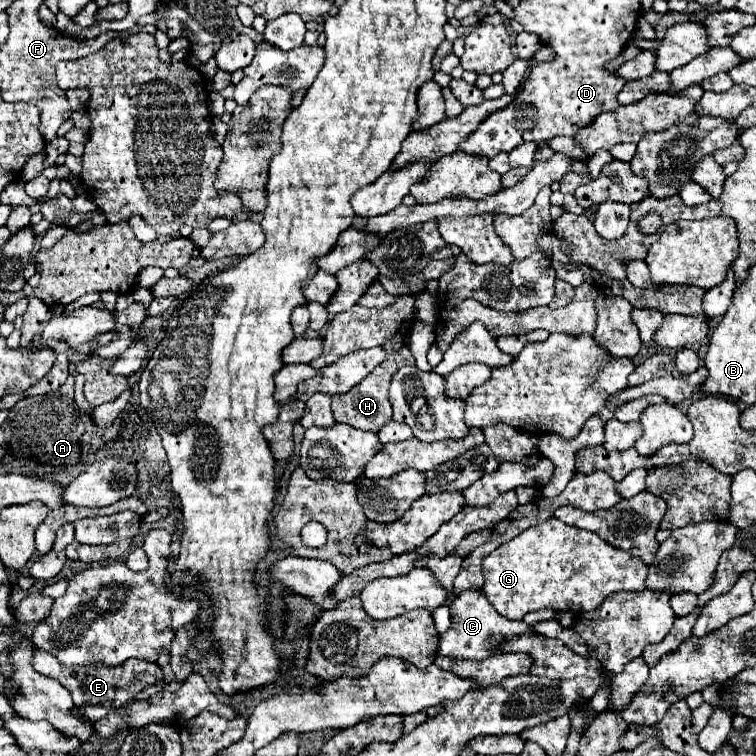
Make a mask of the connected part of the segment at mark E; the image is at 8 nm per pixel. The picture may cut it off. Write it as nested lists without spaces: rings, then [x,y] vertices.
[[[38,648],[34,654],[34,670],[38,670],[44,676],[56,678],[72,694],[74,704],[82,706],[82,714],[90,720],[106,716],[110,710],[120,708],[128,700],[136,698],[144,688],[154,686],[158,680],[162,680],[162,668],[152,662],[140,662],[136,658],[130,658],[120,666],[64,666],[56,662],[52,654],[46,654],[46,650]]]

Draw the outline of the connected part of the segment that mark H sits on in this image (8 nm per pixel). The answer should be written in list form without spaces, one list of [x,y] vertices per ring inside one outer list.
[[[388,342],[384,344],[384,350],[388,352],[388,358],[378,368],[374,368],[374,372],[370,372],[358,386],[354,386],[354,390],[332,398],[332,412],[338,424],[348,424],[366,432],[378,432],[386,422],[392,420],[392,406],[388,400],[390,380],[402,366],[414,366],[414,356],[404,342]]]

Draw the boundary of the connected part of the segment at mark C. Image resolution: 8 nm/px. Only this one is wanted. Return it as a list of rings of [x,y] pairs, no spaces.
[[[464,590],[456,596],[456,600],[450,604],[452,624],[446,634],[440,636],[440,654],[452,656],[452,658],[464,658],[464,660],[484,660],[488,656],[494,656],[498,652],[526,652],[534,658],[534,666],[530,670],[532,676],[546,676],[546,678],[576,678],[576,676],[588,676],[596,678],[602,674],[602,664],[596,662],[596,658],[580,656],[572,650],[568,650],[560,640],[544,638],[532,632],[532,628],[526,622],[516,622],[500,616],[492,604],[486,600],[484,594],[476,590]]]

